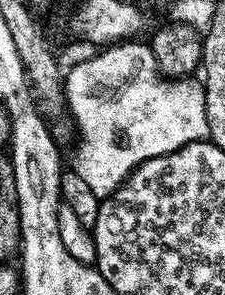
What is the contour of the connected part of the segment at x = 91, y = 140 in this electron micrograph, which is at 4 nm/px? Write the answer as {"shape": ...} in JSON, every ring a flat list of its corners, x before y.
{"shape":[[126,40,120,44,110,45,108,48,97,52,94,58,85,58,82,62,77,62,73,67,68,67,67,73,64,75,65,80,65,99,69,101,69,112,72,121,77,126,77,134,81,139,77,142,77,163,75,169,79,176,83,176,83,180,91,187,91,192,95,192,97,198,109,198,120,188,129,173,139,164,143,164,147,160,151,160,155,156,163,156,175,152,179,148,183,148,192,142,203,142,209,137,209,129,207,128,207,108,205,107,205,88,200,81,192,82,192,77,184,78,167,78,157,68,157,61,153,55,153,50,144,41]]}

